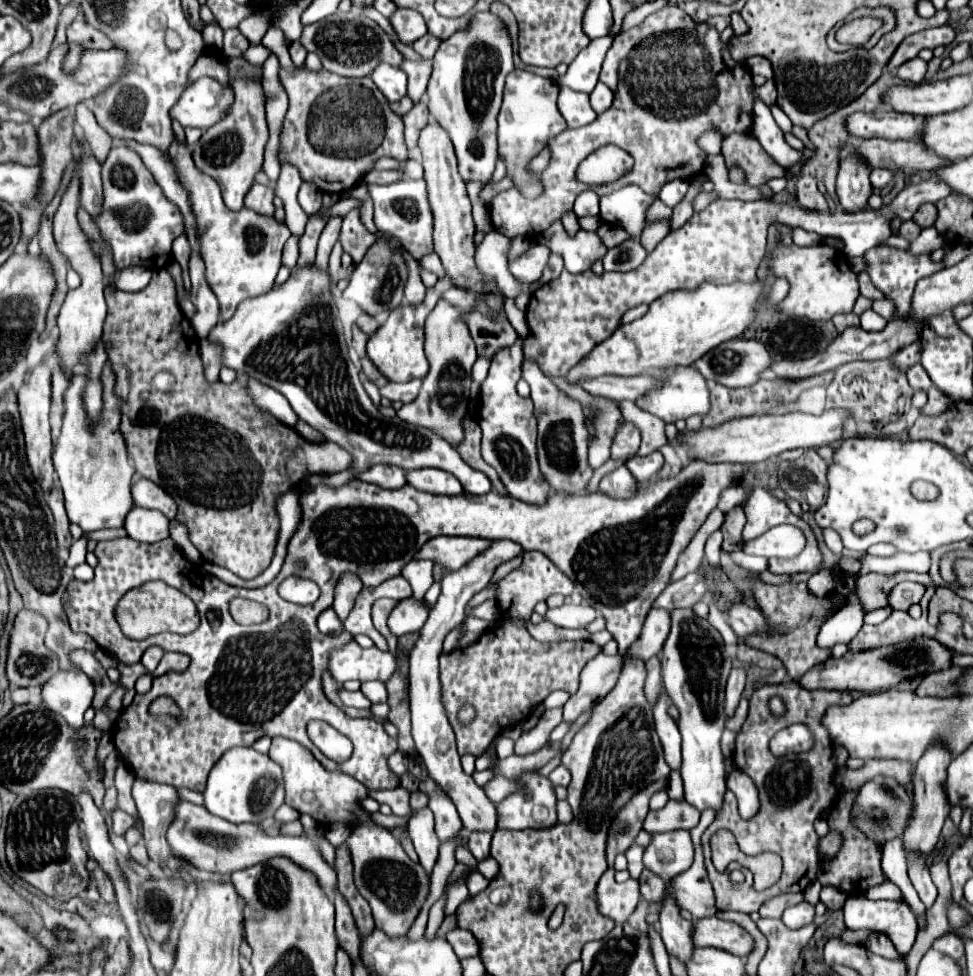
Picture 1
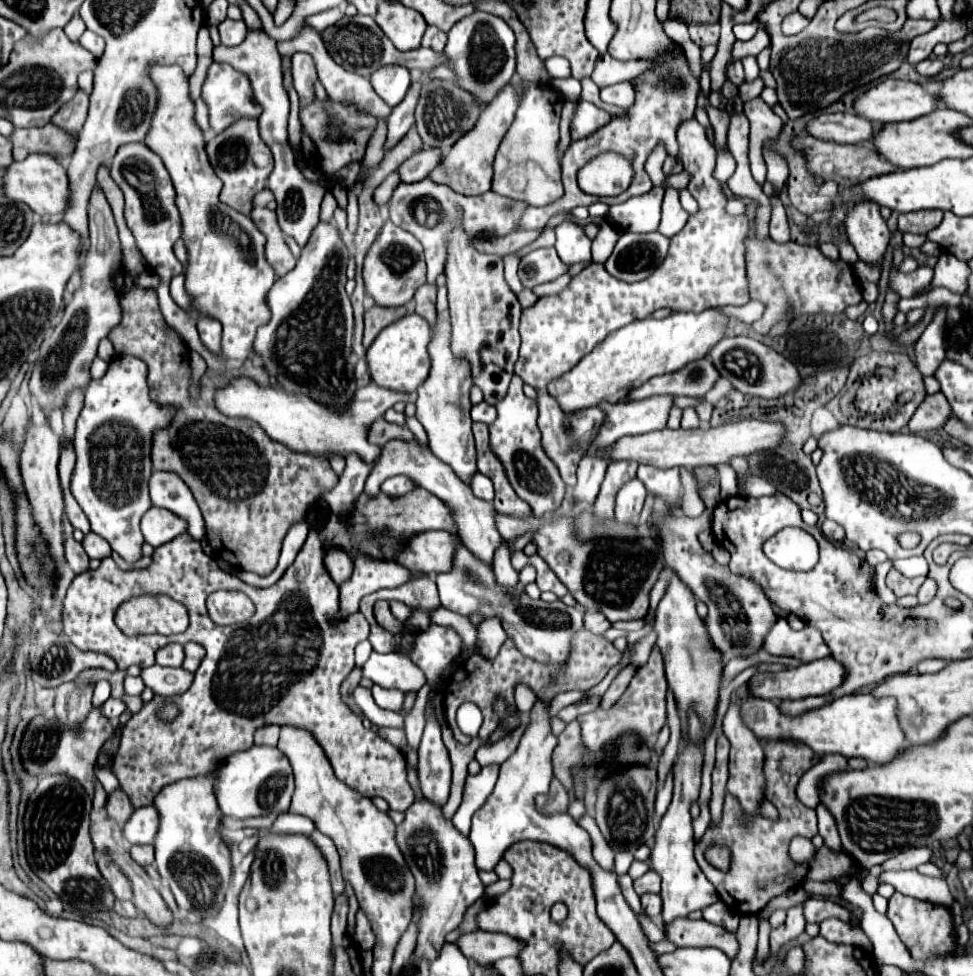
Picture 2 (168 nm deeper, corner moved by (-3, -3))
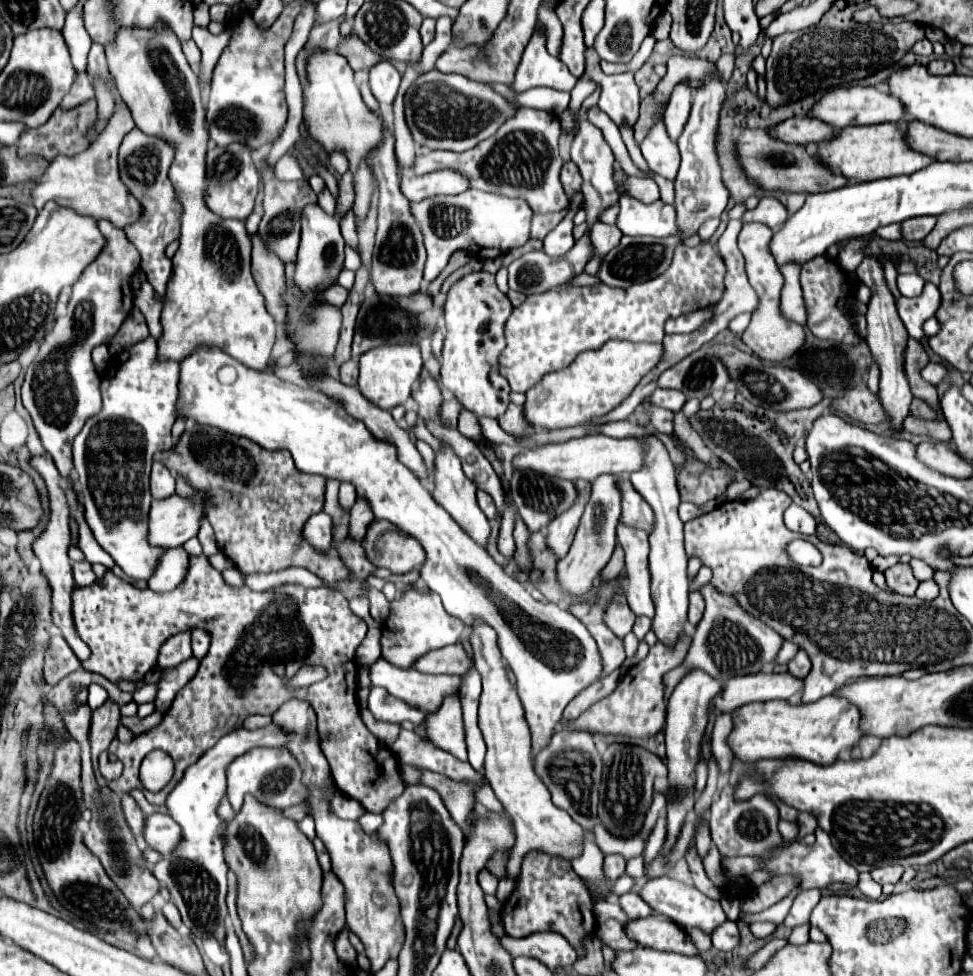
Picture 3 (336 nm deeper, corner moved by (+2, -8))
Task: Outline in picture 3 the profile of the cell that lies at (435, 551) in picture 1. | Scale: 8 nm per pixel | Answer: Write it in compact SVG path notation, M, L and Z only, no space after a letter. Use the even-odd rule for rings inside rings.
M373 520L361 546L371 564L387 568L393 574L405 574L425 560L421 544L387 520Z

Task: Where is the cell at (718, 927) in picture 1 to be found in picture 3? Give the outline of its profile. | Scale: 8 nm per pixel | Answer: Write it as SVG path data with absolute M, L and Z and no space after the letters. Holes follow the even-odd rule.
M661 914L629 920L625 924L625 932L639 946L649 946L653 950L679 952L685 956L697 956L697 948L689 942L687 934Z

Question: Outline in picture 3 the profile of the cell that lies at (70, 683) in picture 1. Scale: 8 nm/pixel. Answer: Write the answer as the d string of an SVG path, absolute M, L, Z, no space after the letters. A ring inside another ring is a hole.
M91 684L89 686L89 706L91 706L91 710L95 710L95 708L99 708L103 702L105 702L105 688L103 686L99 686L99 684Z

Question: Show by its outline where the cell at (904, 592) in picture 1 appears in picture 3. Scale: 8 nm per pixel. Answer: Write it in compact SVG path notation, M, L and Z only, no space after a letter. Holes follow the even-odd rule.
M935 580L921 582L917 588L917 598L921 598L921 600L933 600L937 594L939 594L939 586Z

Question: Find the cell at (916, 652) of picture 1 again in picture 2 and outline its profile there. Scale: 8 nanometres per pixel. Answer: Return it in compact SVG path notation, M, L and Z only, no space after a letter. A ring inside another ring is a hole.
M824 657L824 659L816 659L810 663L804 663L796 669L784 669L780 673L756 673L750 679L750 693L754 697L762 697L762 699L804 699L804 697L816 697L816 695L826 695L830 691L834 691L836 687L840 687L846 679L848 671L842 663L838 663L834 657Z

